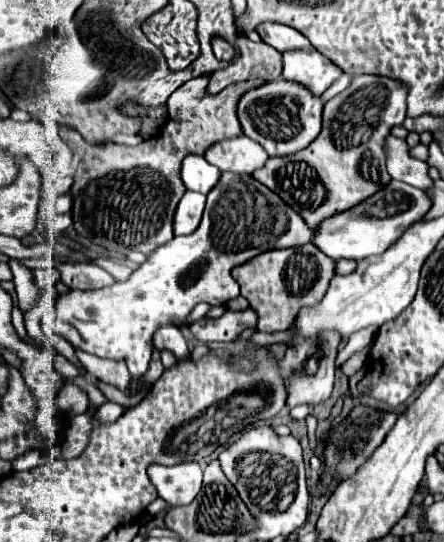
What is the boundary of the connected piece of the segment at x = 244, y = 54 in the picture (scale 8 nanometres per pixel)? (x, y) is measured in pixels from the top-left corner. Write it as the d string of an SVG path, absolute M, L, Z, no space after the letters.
M239 35L235 43L237 55L229 67L219 69L219 73L211 73L211 83L207 87L209 93L219 93L227 85L247 79L267 79L275 81L281 77L281 53L267 43L253 43L245 35Z

